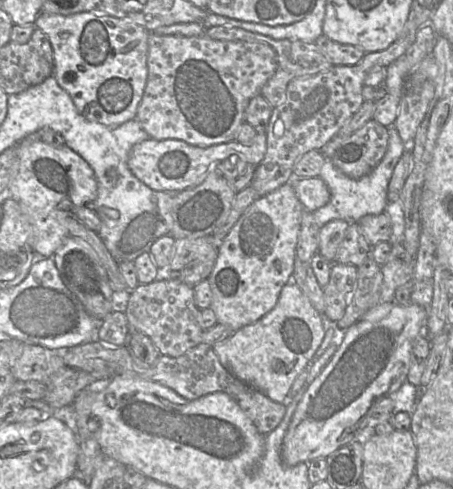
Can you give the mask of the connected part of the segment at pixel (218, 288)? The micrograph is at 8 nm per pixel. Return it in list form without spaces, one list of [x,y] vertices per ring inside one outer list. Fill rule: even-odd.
[[[292,181],[266,196],[255,200],[228,232],[218,249],[212,272],[206,279],[212,292],[210,309],[217,323],[239,330],[258,321],[276,305],[281,289],[288,282],[294,269],[296,244],[304,207],[296,196]]]

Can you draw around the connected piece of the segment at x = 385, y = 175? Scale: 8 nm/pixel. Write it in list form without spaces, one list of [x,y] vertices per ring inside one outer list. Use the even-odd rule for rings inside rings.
[[[394,125],[387,128],[389,141],[385,156],[368,175],[359,179],[352,179],[336,168],[330,160],[325,161],[321,168],[319,178],[326,183],[331,197],[326,205],[312,212],[319,228],[332,220],[357,223],[365,215],[379,215],[385,211],[386,205],[388,204],[387,194],[390,179],[396,164],[407,146],[401,140]]]

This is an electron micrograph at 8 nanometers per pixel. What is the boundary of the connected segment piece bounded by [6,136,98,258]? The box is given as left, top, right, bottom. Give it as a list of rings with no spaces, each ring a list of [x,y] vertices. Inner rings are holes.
[[[27,136],[18,143],[19,170],[8,185],[6,196],[10,196],[21,207],[31,223],[35,243],[33,251],[35,254],[50,257],[61,246],[68,235],[68,218],[74,216],[74,209],[79,206],[92,204],[98,195],[98,183],[91,166],[75,151],[68,146],[52,146],[45,143],[37,136]]]

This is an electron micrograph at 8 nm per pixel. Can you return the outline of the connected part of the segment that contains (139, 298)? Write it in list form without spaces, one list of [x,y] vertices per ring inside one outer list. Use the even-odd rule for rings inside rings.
[[[160,277],[148,284],[139,284],[129,292],[125,310],[129,336],[141,332],[148,336],[161,355],[179,357],[202,342],[202,329],[197,323],[198,308],[191,286],[175,277]]]

